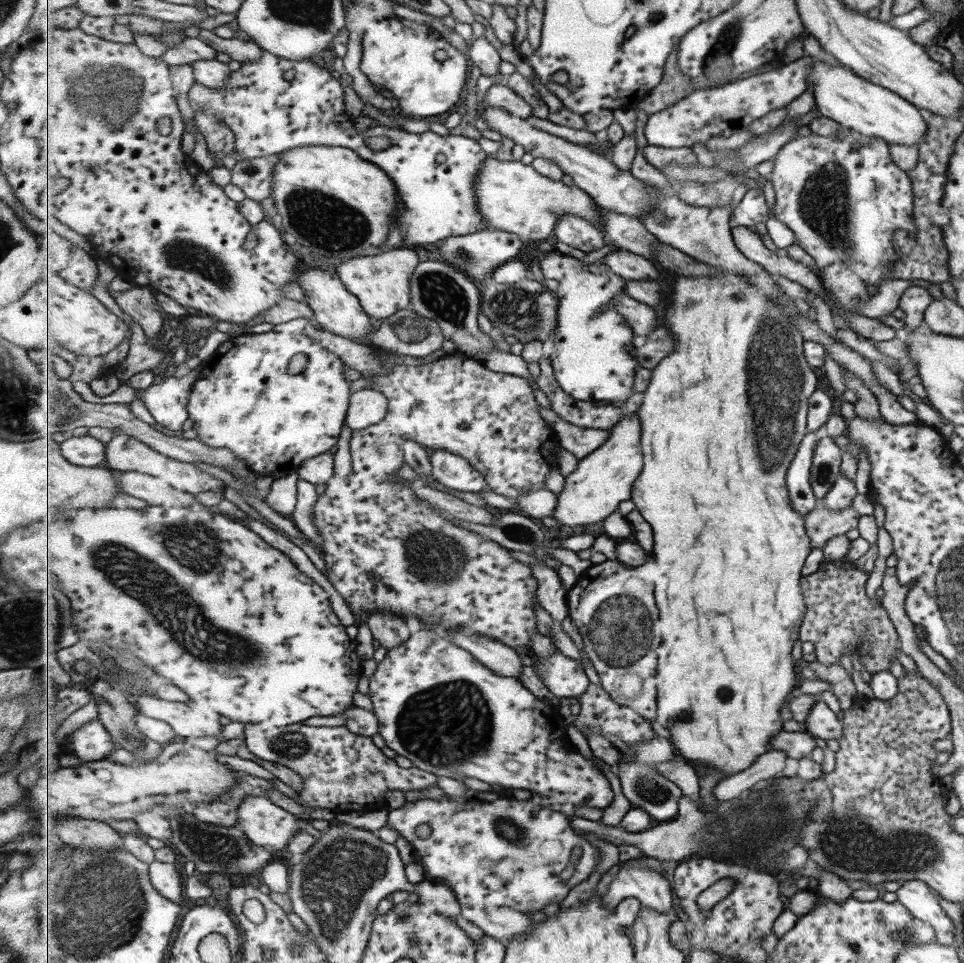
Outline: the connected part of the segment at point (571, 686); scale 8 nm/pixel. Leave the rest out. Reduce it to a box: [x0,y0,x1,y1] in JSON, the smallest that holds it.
[533,649,590,697]

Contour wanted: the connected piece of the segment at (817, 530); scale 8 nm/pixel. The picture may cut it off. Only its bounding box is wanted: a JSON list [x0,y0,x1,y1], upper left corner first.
[806,502,860,547]

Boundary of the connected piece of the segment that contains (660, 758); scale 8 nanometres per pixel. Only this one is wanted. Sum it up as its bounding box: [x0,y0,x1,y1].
[617,735,685,822]

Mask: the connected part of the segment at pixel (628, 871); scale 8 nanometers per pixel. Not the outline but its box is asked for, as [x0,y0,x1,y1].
[605,861,674,913]

